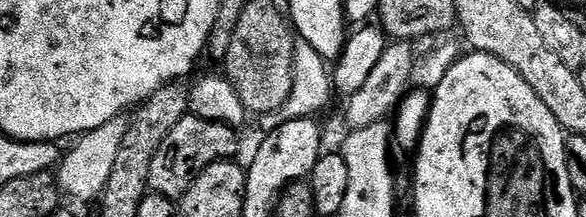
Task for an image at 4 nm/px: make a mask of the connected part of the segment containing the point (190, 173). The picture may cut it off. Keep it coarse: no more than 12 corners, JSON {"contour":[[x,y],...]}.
{"contour":[[186,114],[160,142],[148,189],[180,199],[215,160],[238,157],[233,129]]}

